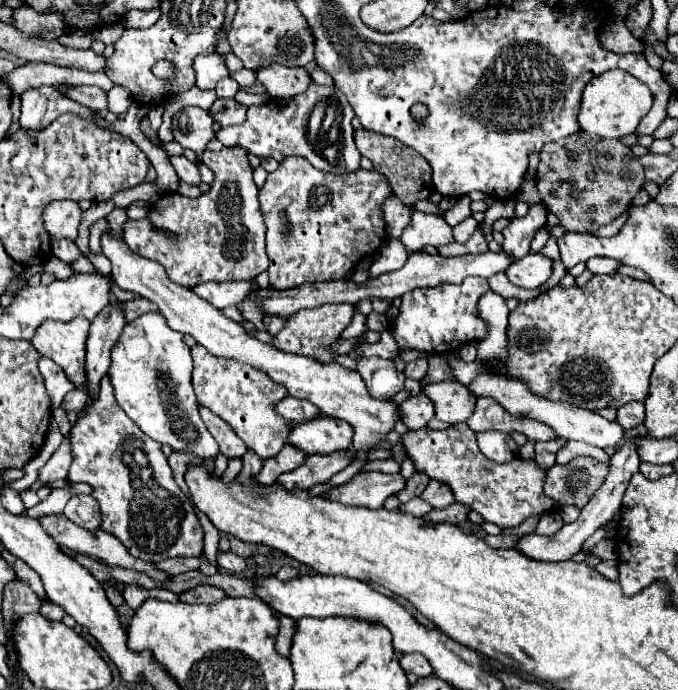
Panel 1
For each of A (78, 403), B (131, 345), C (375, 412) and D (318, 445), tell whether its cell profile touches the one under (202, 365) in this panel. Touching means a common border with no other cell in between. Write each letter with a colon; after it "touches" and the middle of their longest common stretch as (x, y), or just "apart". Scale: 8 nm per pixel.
A: apart
B: touches (191, 379)
C: touches (245, 363)
D: touches (288, 433)

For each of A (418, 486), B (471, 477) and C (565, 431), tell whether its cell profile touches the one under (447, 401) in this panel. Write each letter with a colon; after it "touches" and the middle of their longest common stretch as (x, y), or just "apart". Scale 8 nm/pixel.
A: apart
B: touches (457, 421)
C: touches (470, 392)

